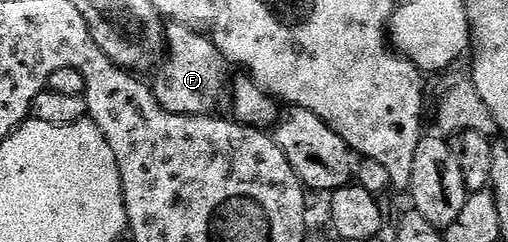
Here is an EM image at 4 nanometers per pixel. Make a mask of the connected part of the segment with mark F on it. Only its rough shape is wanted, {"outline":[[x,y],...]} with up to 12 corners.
{"outline":[[164,28],[166,54],[152,76],[172,114],[217,113],[228,65],[209,35]]}

